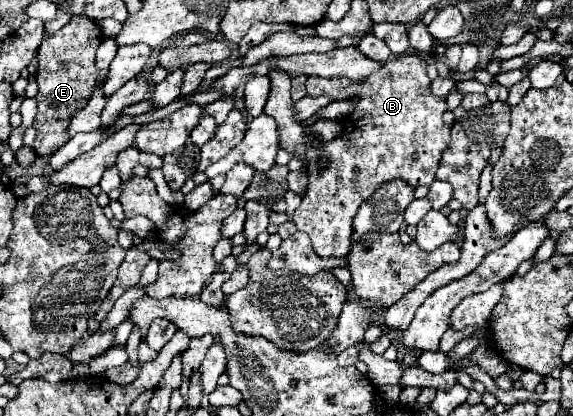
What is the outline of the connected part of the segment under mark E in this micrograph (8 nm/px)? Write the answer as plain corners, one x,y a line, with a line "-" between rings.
72,16
70,22
56,34
44,34
42,44
38,48
38,70
36,70
38,114
34,120
34,128
38,132
38,138
34,142
34,150
38,156
50,156
68,142
66,126
70,116
78,108
82,108
94,92
96,84
94,54
102,38
104,34
100,26
86,16

